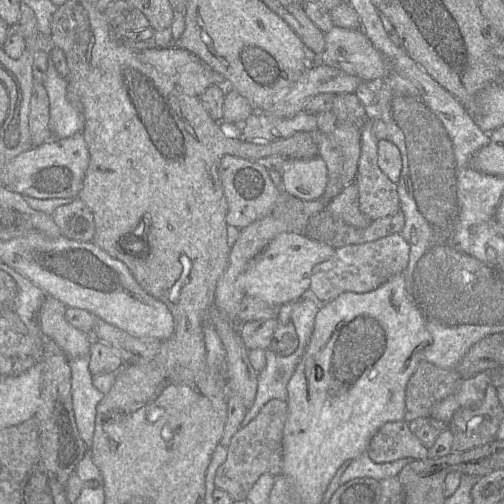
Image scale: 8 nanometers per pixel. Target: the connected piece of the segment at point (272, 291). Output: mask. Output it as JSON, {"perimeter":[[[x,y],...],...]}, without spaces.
{"perimeter":[[[279,233],[239,275],[239,285],[245,296],[259,298],[275,306],[294,302],[309,294],[310,277],[314,266],[329,259],[334,251],[334,247],[311,239],[304,233]]]}

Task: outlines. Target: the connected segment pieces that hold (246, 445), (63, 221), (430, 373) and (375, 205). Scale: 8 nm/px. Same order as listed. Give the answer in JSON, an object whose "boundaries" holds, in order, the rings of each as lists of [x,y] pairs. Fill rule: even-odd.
{"boundaries":[[[[272,399],[261,408],[255,418],[233,435],[227,447],[227,459],[217,469],[214,483],[218,489],[228,493],[234,501],[246,500],[249,491],[261,475],[282,475],[282,439],[287,412],[286,401]]],[[[78,197],[70,204],[56,208],[51,215],[60,228],[62,236],[80,242],[92,242],[95,234],[95,223],[91,210]]],[[[426,360],[420,361],[406,384],[403,421],[408,423],[430,416],[432,408],[452,394],[460,380],[455,369],[443,369]]],[[[368,120],[360,130],[360,156],[354,182],[358,189],[359,209],[371,221],[400,210],[396,184],[391,182],[377,165],[377,140]]]]}

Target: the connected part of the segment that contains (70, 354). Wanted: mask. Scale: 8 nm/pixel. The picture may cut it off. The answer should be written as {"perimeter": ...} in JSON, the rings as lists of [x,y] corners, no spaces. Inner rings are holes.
{"perimeter":[[[47,295],[37,314],[41,335],[54,341],[68,359],[90,354],[91,337],[65,319],[66,306]]]}

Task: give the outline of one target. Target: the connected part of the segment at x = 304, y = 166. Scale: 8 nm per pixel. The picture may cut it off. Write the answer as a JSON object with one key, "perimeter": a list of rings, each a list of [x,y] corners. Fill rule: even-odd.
{"perimeter":[[[320,156],[286,159],[281,171],[281,189],[301,200],[322,197],[327,185],[327,167]]]}

